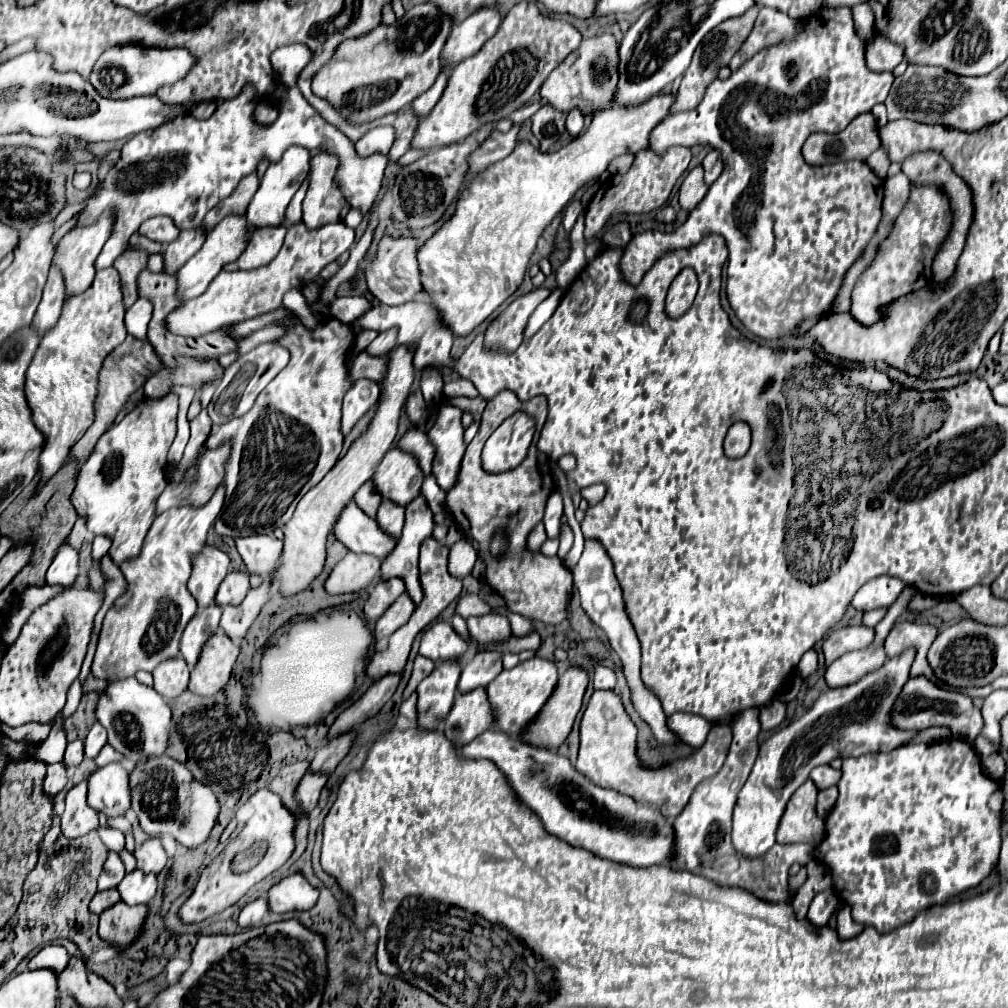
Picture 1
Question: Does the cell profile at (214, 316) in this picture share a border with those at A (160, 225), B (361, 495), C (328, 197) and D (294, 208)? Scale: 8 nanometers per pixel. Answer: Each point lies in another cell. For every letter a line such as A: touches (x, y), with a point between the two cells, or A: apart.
A: apart
B: apart
C: touches (320, 226)
D: touches (294, 224)

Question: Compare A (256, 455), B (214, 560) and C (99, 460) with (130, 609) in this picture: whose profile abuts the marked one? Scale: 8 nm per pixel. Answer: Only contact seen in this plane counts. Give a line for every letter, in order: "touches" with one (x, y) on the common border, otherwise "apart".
A: touches (222, 504)
B: touches (190, 576)
C: touches (141, 545)

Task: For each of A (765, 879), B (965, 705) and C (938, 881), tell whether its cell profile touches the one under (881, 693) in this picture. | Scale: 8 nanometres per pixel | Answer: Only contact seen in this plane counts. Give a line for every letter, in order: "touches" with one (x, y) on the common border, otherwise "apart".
A: touches (733, 816)
B: touches (892, 706)
C: touches (877, 752)

